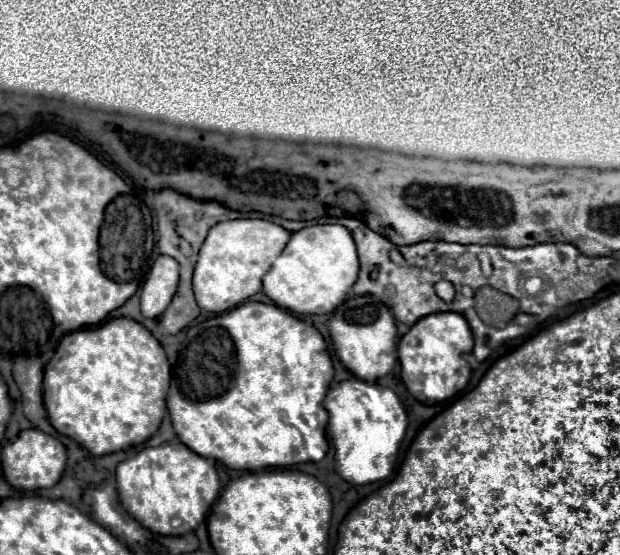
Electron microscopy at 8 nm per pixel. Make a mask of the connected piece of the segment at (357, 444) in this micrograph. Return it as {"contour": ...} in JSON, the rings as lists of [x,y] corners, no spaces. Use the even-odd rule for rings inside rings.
{"contour":[[[346,379],[330,387],[324,407],[330,413],[328,433],[336,447],[338,473],[354,485],[374,483],[392,475],[400,441],[408,427],[406,411],[394,391],[380,385],[368,385],[360,379]]]}

